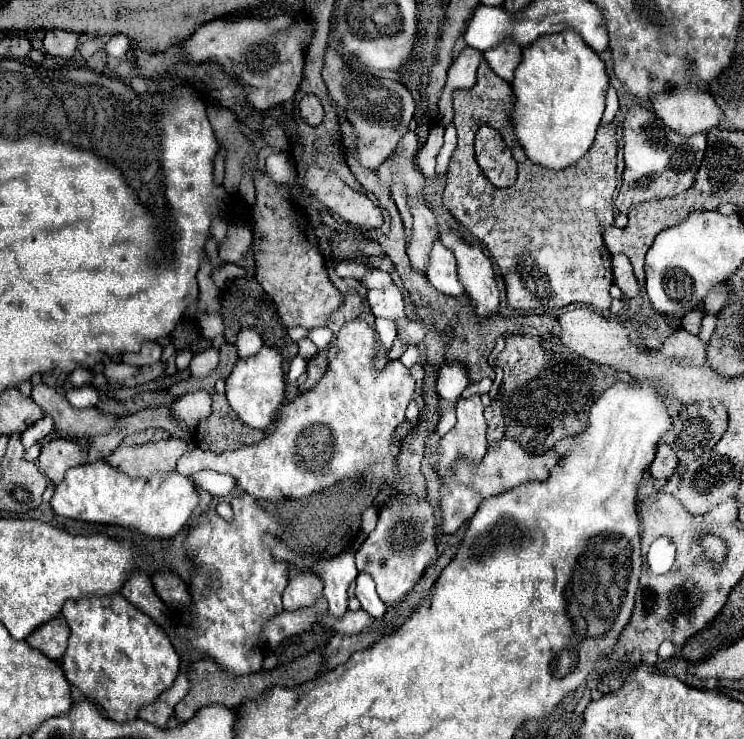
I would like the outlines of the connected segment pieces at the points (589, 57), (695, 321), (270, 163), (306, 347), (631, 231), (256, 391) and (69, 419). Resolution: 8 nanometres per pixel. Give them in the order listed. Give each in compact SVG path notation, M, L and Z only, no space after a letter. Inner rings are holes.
M576 31L544 35L522 49L522 61L512 81L512 91L516 95L512 117L516 137L530 161L548 169L574 165L594 141L608 87L610 79L602 59Z
M694 309L694 313L686 313L686 317L682 317L682 321L680 321L680 327L682 327L684 331L692 333L692 335L698 335L702 317L704 317L702 309Z
M274 153L266 159L266 173L278 183L278 185L286 185L288 181L292 181L296 177L296 169L294 169L294 161L290 157L290 153Z
M308 337L302 339L302 341L298 341L298 355L302 359L310 359L310 357L316 355L316 347L314 347L314 343Z
M666 201L640 203L628 213L628 225L624 229L606 227L602 231L604 243L612 255L622 253L630 259L634 273L638 273L638 287L644 289L644 255L654 243L656 235L672 225L668 223Z
M262 347L258 355L238 359L234 371L226 379L226 397L230 407L242 419L242 423L250 425L252 429L268 429L282 405L284 405L284 371L282 371L282 355L272 347Z
M40 383L32 389L32 399L54 417L56 431L62 437L70 439L88 439L98 433L108 433L112 427L116 427L118 419L102 415L96 407L88 409L76 409L72 407L66 397L58 395L52 387Z

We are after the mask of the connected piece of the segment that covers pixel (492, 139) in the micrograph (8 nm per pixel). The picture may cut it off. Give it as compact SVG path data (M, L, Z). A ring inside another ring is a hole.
M480 127L476 135L476 161L482 173L496 187L510 187L516 181L516 161L500 133L492 127Z

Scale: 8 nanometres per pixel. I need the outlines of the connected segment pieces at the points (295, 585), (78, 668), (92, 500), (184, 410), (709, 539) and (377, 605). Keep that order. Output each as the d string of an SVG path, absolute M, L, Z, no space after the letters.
M300 571L296 573L284 593L282 593L282 603L286 611L296 611L300 607L310 607L314 605L314 601L322 595L324 583L322 579L314 573L314 571Z
M122 593L114 595L88 595L84 599L66 601L62 615L70 627L68 649L62 657L66 679L78 687L90 701L102 707L112 721L134 721L140 707L154 703L166 689L170 689L180 673L180 657L174 651L168 635L140 609L130 605Z
M98 461L68 469L64 481L56 485L50 505L60 517L118 525L136 529L148 537L170 539L188 523L198 499L200 497L194 483L176 471L152 479L134 479L124 473L116 473L106 461Z
M194 391L176 399L170 411L182 425L196 427L202 419L210 415L210 403L212 403L212 395L208 391Z
M706 535L702 537L702 547L704 547L704 553L710 561L714 561L714 565L720 565L724 561L724 553L726 553L726 547L724 547L724 541L718 539L718 537L712 537L712 535Z
M360 573L356 579L356 597L362 603L362 609L368 611L374 619L380 619L384 615L386 605L378 597L378 593L374 589L374 581L366 573Z

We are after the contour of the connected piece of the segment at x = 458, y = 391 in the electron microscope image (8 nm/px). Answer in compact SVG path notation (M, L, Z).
M456 361L444 363L438 371L438 395L446 401L458 401L468 383L468 371Z

